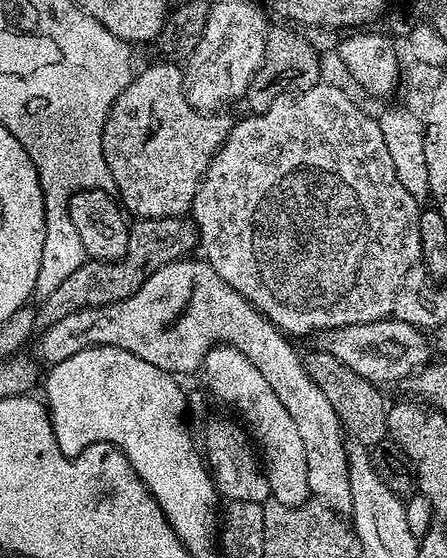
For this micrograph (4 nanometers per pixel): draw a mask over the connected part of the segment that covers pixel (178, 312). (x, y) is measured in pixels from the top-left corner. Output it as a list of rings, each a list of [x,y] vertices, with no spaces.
[[[180,260],[177,262],[170,262],[161,267],[160,270],[155,270],[151,274],[147,275],[145,284],[141,284],[141,288],[137,288],[137,292],[133,292],[133,296],[129,296],[125,300],[117,300],[113,304],[108,306],[98,306],[97,308],[85,308],[84,310],[78,310],[73,312],[69,316],[65,316],[65,320],[57,320],[53,325],[46,327],[38,335],[37,341],[34,343],[35,354],[34,357],[43,364],[54,364],[65,360],[66,358],[72,358],[74,354],[82,354],[84,350],[94,350],[97,346],[109,346],[113,350],[125,350],[127,353],[137,356],[141,360],[145,360],[149,364],[153,364],[157,368],[161,368],[167,374],[173,374],[176,376],[184,376],[183,374],[191,374],[200,369],[203,365],[203,357],[209,353],[214,346],[232,346],[237,348],[245,356],[249,356],[249,360],[253,360],[253,364],[257,364],[257,368],[261,372],[261,376],[265,376],[265,380],[269,380],[269,384],[273,388],[273,392],[277,392],[277,396],[281,400],[281,404],[285,404],[285,408],[289,411],[289,416],[293,416],[293,424],[297,424],[297,432],[301,432],[301,440],[305,444],[305,460],[309,460],[309,488],[312,495],[318,501],[325,503],[330,510],[335,510],[339,514],[347,516],[351,512],[351,485],[349,484],[349,464],[347,463],[347,448],[348,443],[343,442],[345,439],[345,431],[341,423],[339,423],[339,417],[337,412],[333,412],[333,404],[329,404],[329,400],[325,396],[325,392],[321,392],[321,388],[317,388],[317,384],[313,382],[309,376],[309,372],[305,372],[303,367],[303,358],[301,354],[291,347],[292,339],[288,335],[284,334],[279,327],[274,326],[271,321],[265,317],[252,302],[246,302],[245,299],[237,293],[233,288],[229,288],[225,284],[225,280],[221,280],[221,276],[217,276],[217,272],[207,263],[206,260],[198,260],[199,262],[191,262],[192,260]]]

